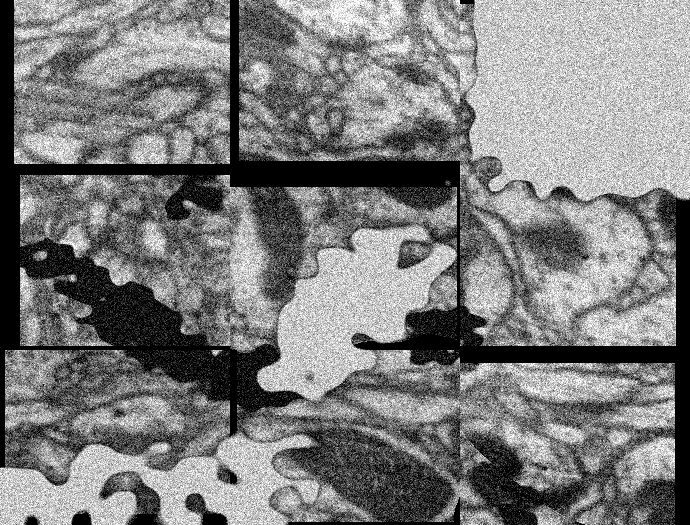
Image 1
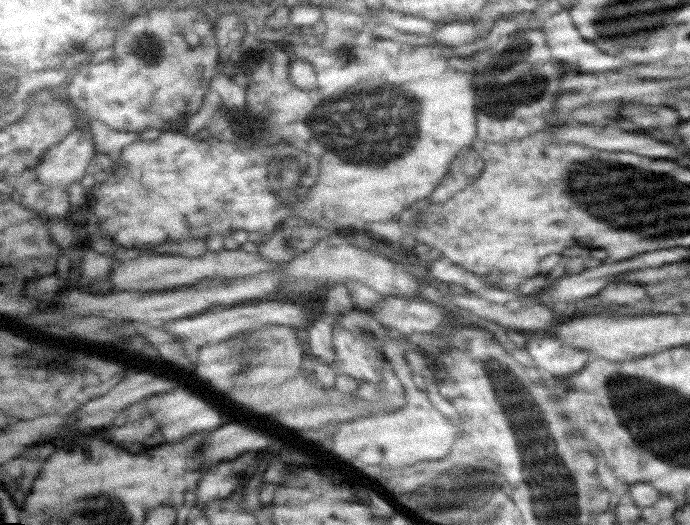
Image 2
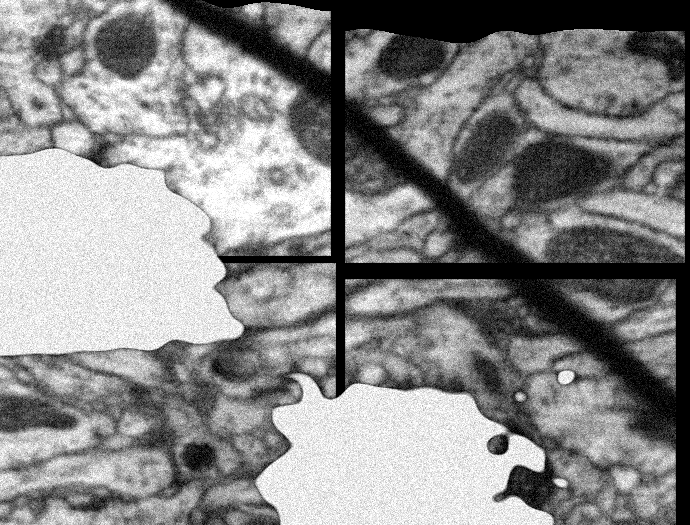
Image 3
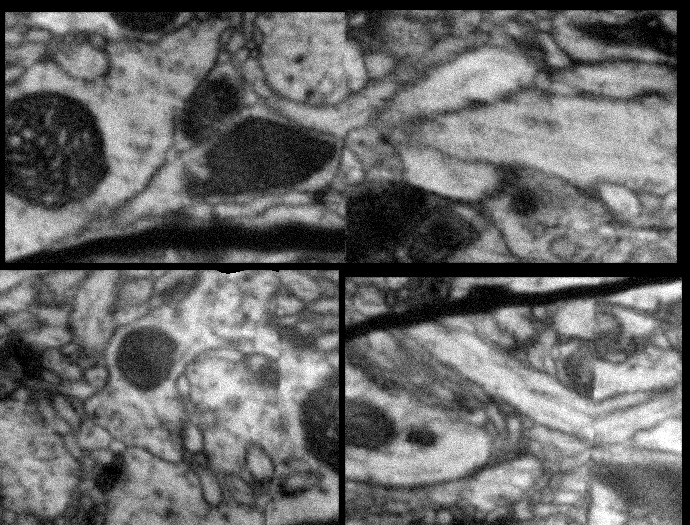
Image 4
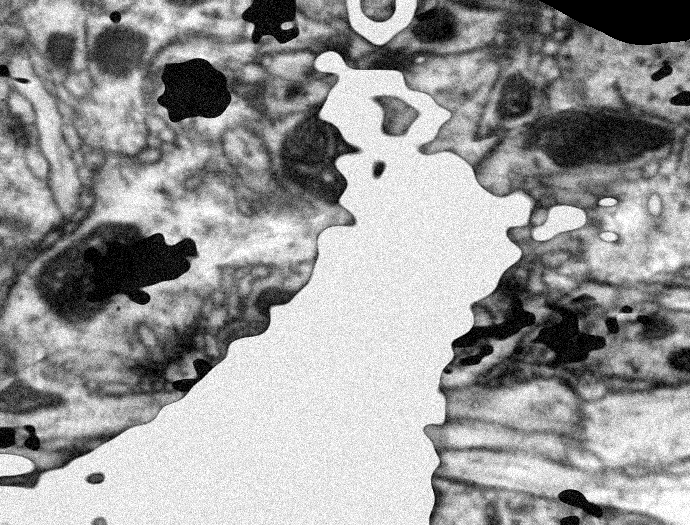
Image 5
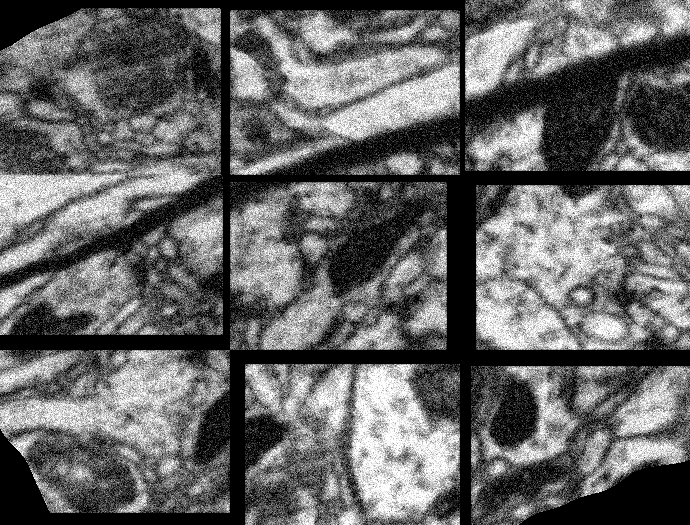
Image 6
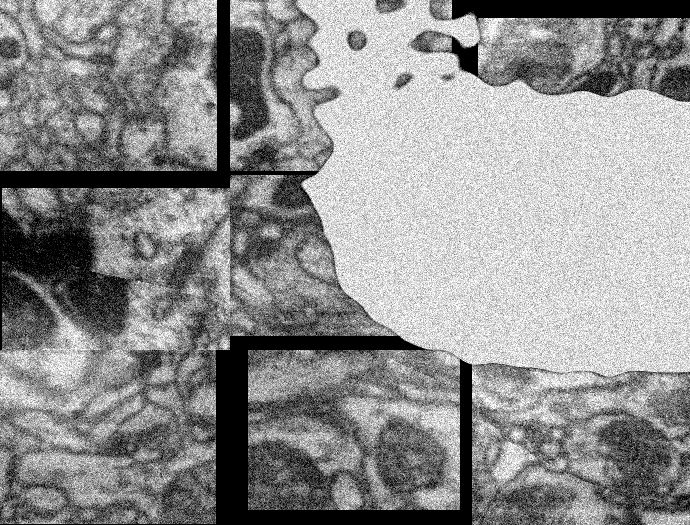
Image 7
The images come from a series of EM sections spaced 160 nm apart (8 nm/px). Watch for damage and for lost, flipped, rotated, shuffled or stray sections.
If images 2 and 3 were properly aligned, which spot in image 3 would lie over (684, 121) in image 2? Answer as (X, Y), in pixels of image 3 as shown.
(648, 178)

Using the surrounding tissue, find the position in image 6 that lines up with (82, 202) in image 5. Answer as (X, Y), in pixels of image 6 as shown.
(638, 197)

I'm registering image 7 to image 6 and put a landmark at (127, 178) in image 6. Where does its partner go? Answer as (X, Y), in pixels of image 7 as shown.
(555, 388)

